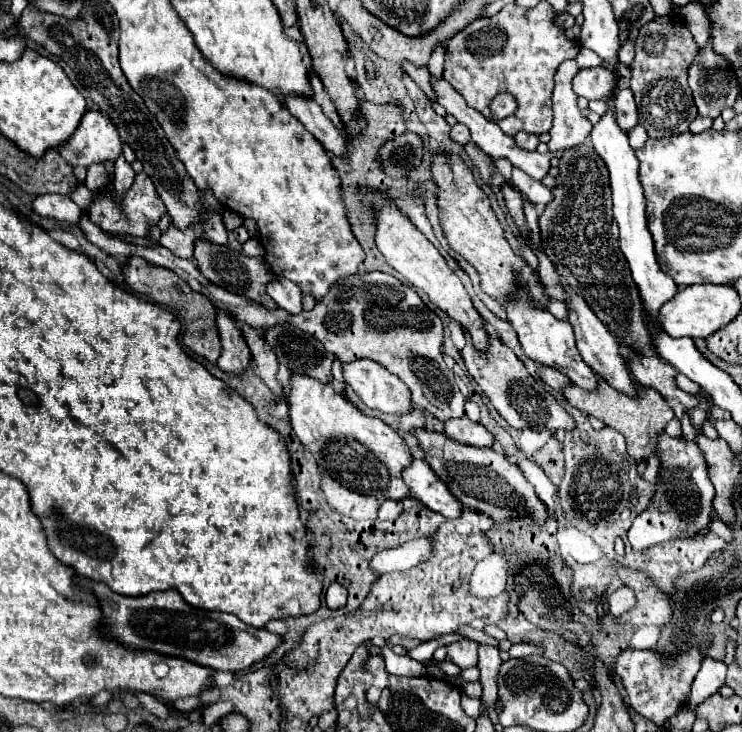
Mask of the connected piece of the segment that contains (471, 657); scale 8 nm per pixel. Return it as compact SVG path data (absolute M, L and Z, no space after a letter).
M458 640L446 646L447 656L461 668L476 666L478 663L478 642L474 640Z

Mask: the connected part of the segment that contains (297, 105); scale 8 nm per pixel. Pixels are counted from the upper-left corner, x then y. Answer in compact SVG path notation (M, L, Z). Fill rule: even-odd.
M288 96L286 108L294 118L298 118L308 132L314 134L322 146L334 154L344 158L346 156L346 136L332 124L332 120L322 112L322 108L312 98L302 96Z

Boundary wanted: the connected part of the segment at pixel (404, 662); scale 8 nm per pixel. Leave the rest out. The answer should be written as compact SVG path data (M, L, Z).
M388 646L382 648L382 654L386 660L386 668L392 674L400 674L400 676L424 676L426 674L426 666L422 666L422 662L416 662L408 656L398 656Z

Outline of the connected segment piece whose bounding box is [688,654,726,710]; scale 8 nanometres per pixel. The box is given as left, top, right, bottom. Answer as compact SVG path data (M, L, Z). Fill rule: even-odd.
M702 654L702 666L692 682L692 694L690 694L690 710L696 710L696 706L706 700L708 696L716 694L720 686L724 686L726 676L726 664L722 660L714 660Z

